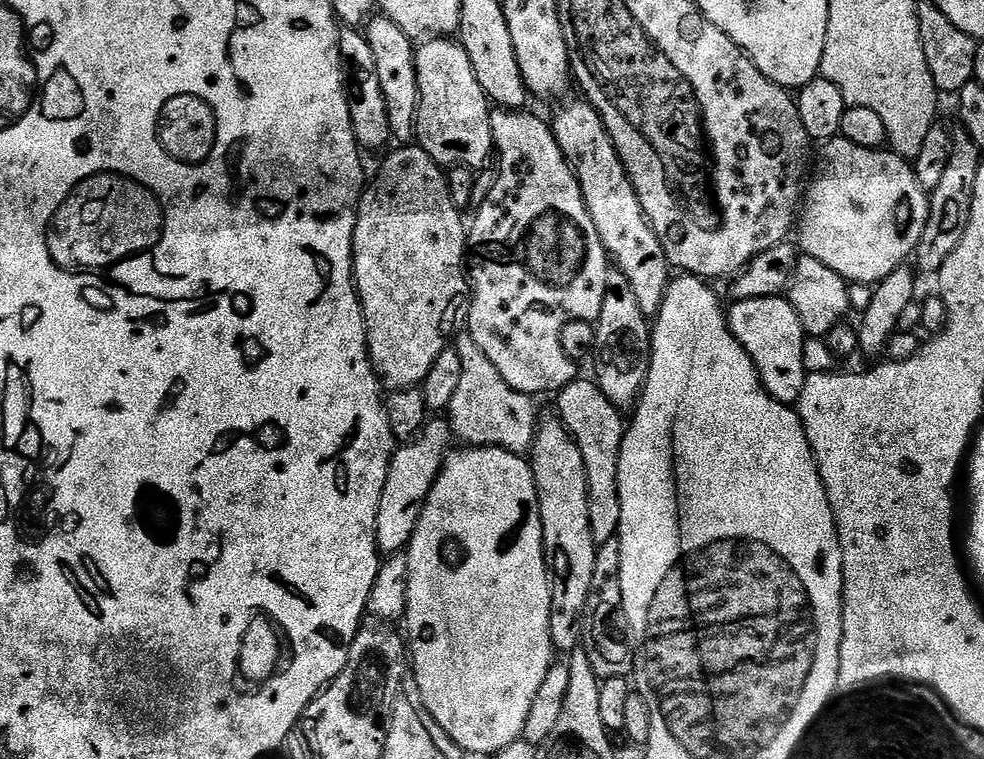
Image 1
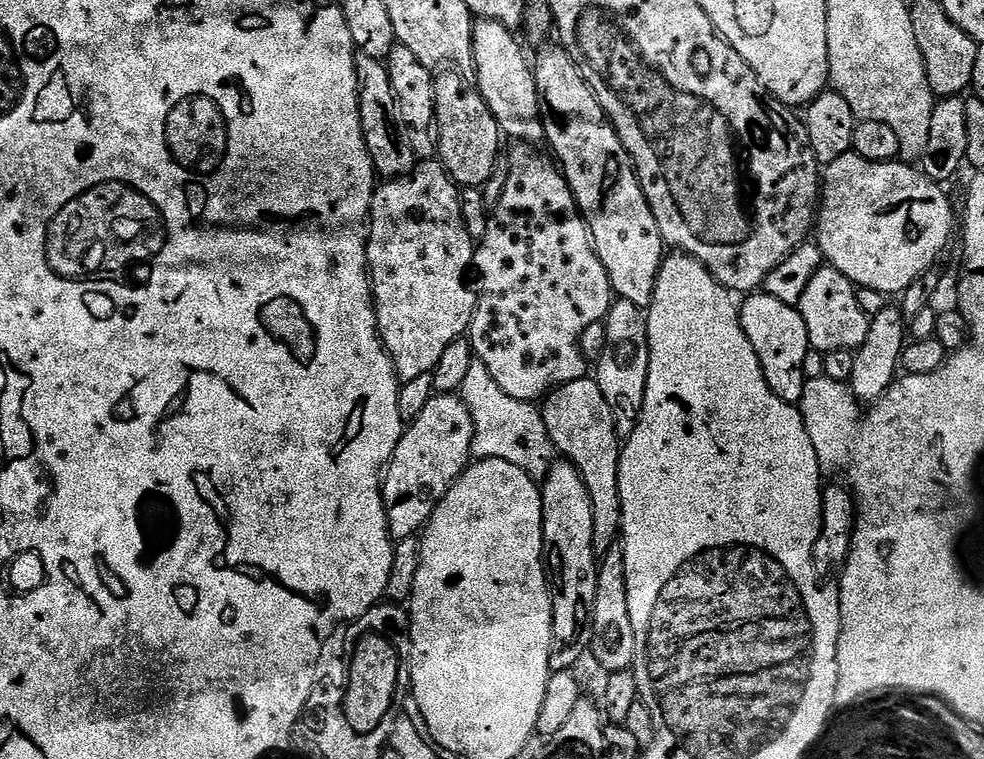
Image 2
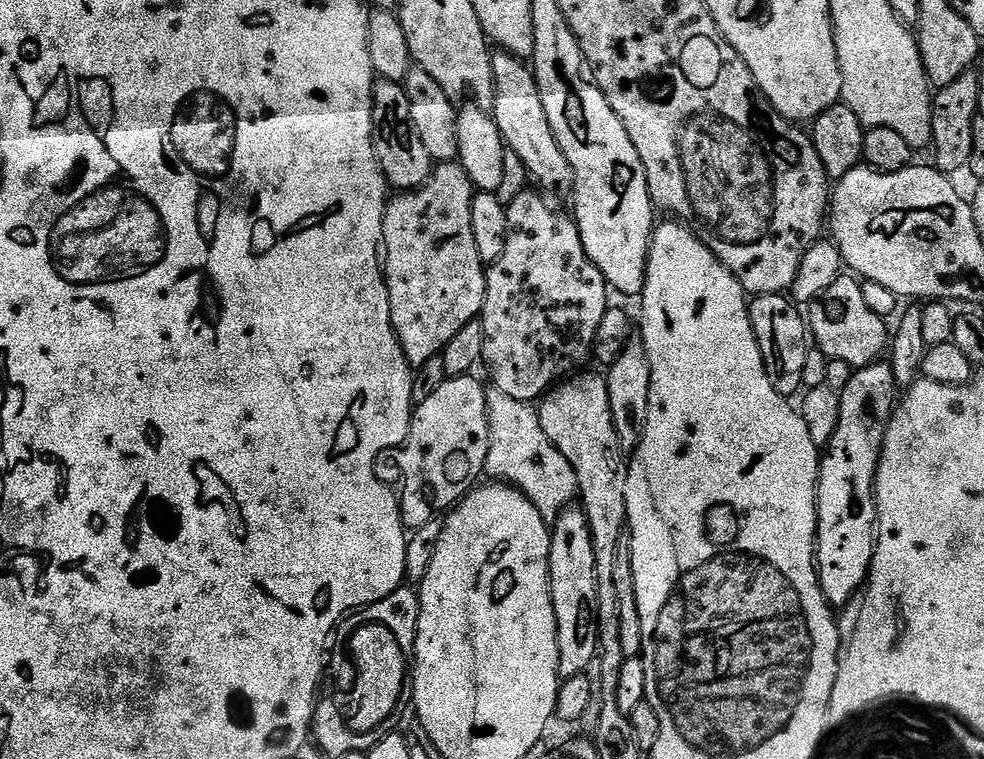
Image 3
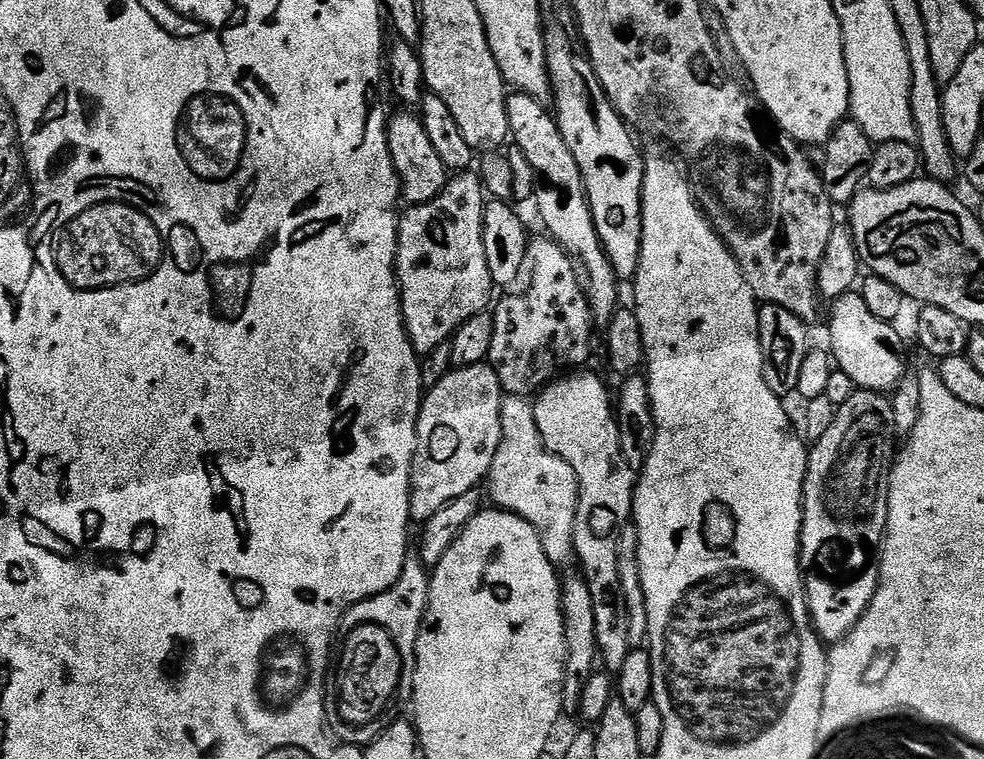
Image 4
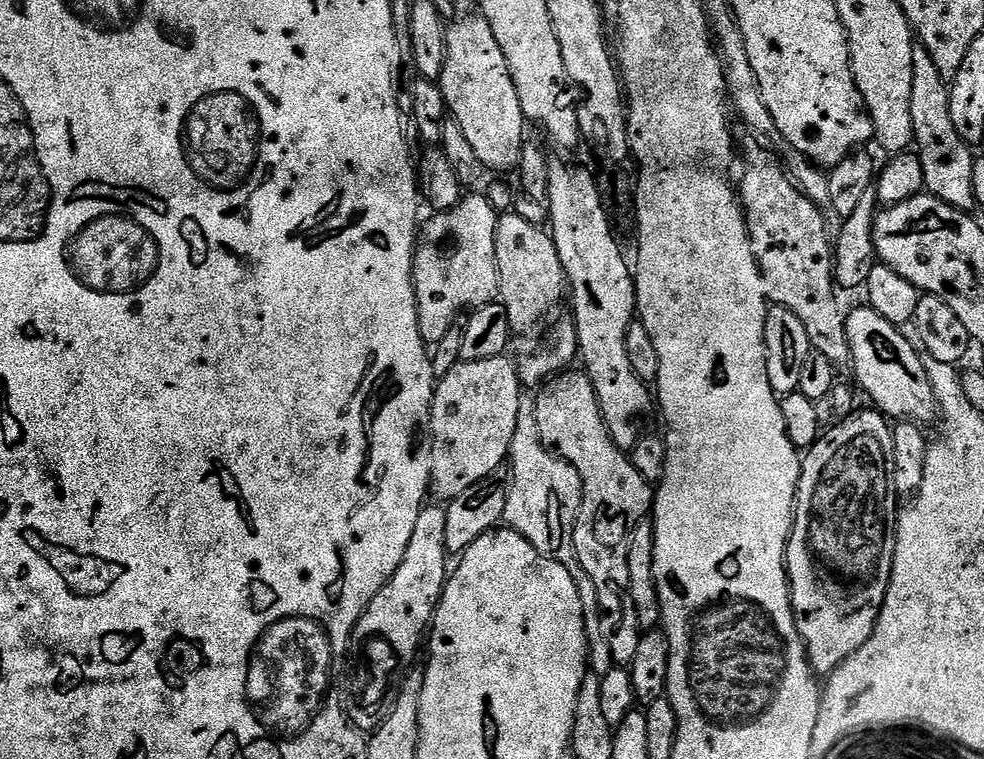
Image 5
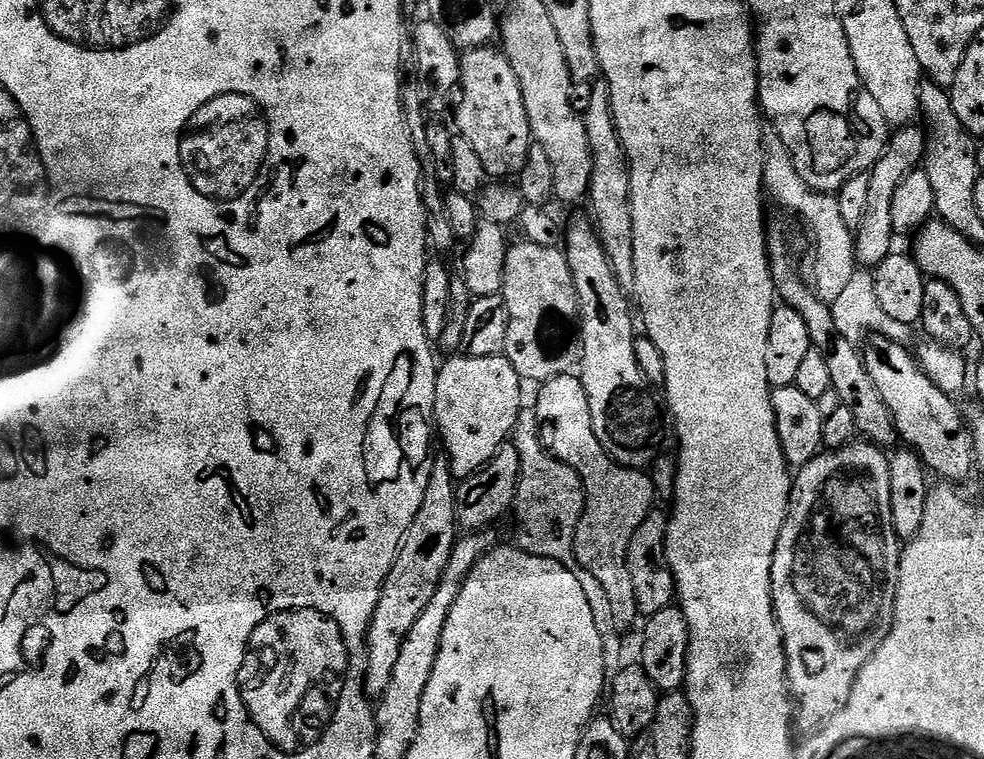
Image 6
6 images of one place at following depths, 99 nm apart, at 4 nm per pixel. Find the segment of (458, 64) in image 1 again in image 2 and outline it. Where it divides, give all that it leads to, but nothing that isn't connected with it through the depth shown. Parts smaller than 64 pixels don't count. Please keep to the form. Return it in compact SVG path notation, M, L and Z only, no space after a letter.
M448 70L445 76L437 75L434 86L436 103L436 151L444 169L449 172L457 185L464 188L483 189L494 174L494 166L500 152L502 133L496 119L490 114L486 102L475 87L464 88L464 80Z

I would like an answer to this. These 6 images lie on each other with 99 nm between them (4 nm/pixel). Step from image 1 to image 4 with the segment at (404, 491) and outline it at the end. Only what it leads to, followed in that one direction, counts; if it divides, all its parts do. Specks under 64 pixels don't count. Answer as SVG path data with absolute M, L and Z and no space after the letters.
M475 364L469 368L453 367L451 372L438 382L438 386L427 389L420 406L420 417L416 427L416 453L412 459L412 520L426 522L442 506L454 502L466 490L477 487L487 477L492 468L494 454L502 438L502 402L505 393L500 387L500 379L491 364Z

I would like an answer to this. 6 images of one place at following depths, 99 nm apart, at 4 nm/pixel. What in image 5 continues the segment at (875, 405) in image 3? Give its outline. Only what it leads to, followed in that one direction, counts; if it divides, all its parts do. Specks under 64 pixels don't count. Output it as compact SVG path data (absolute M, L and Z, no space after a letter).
M867 406L855 410L844 419L837 419L819 437L819 440L803 453L800 465L800 485L796 488L796 511L792 518L792 533L788 536L788 549L784 552L784 563L788 566L788 589L792 595L792 608L798 626L798 634L802 634L804 645L808 651L808 661L812 663L812 671L817 677L831 676L840 663L850 654L854 654L868 641L874 630L877 618L880 617L880 607L884 604L886 590L892 573L894 562L894 546L896 545L896 518L898 515L897 497L894 495L894 438L893 425L889 417L875 407Z

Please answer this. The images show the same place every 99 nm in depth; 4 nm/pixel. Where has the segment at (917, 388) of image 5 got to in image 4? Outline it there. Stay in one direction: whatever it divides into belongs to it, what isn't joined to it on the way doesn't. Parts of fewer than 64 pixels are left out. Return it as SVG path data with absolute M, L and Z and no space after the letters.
M856 290L831 301L830 308L830 351L838 368L853 379L857 389L891 393L910 372L908 360L904 357L904 340L896 329L897 325L882 318L874 318L874 314L870 314L870 306L866 306L863 295Z

